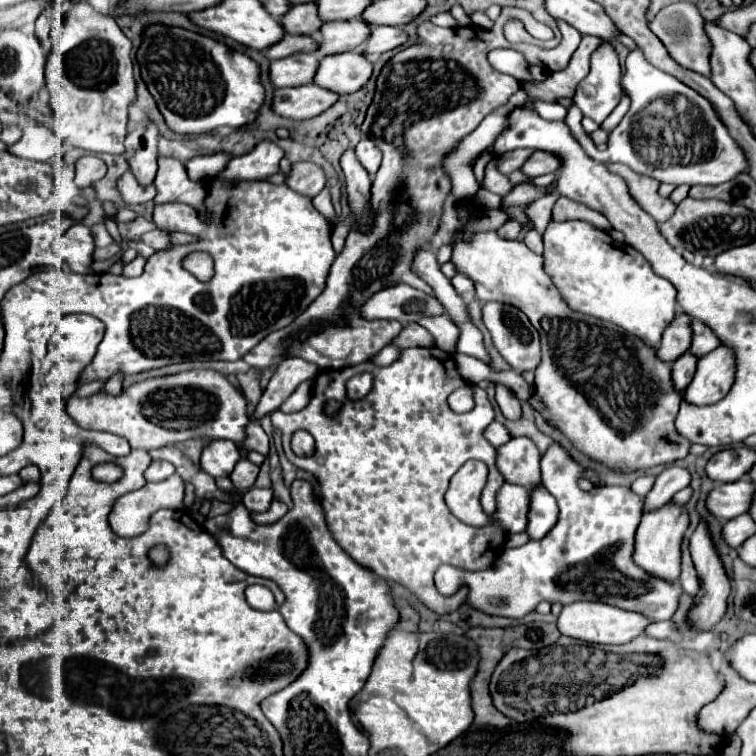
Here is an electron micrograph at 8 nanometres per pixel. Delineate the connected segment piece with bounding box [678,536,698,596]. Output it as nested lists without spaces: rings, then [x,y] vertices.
[[[684,536],[684,542],[682,542],[682,574],[678,578],[678,584],[684,592],[688,592],[690,596],[694,596],[698,592],[698,576],[696,576],[696,570],[692,566],[692,560],[690,560],[690,552],[688,552],[688,538]]]

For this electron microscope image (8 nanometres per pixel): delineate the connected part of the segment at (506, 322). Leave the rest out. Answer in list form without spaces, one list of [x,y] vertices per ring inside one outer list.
[[[486,302],[482,306],[482,322],[488,328],[490,336],[492,336],[492,344],[494,348],[500,352],[500,356],[516,370],[516,372],[534,372],[540,358],[542,358],[542,350],[540,350],[540,338],[536,328],[530,324],[530,320],[526,318],[526,314],[522,310],[518,310],[516,306],[508,306],[508,304],[498,304],[498,302]]]

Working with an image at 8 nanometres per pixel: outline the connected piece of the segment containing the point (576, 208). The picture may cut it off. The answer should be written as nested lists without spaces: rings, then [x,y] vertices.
[[[566,196],[556,200],[556,206],[552,208],[552,220],[556,220],[556,222],[581,220],[604,231],[612,229],[611,224],[603,214],[584,204],[580,204],[580,202],[574,202],[574,200],[566,198]]]

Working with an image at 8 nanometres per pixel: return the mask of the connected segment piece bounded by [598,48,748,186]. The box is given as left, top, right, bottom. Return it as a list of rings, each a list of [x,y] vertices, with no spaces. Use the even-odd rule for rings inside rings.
[[[640,48],[628,52],[626,72],[620,84],[624,94],[630,98],[630,110],[626,112],[622,122],[610,132],[608,148],[600,152],[598,162],[604,164],[620,162],[644,176],[674,186],[678,184],[714,186],[728,182],[736,174],[748,170],[744,152],[728,136],[728,130],[716,116],[712,104],[692,88],[684,86],[674,76],[648,64]],[[682,130],[690,130],[690,134],[686,136],[686,132]],[[678,132],[682,132],[680,142],[678,142]]]

